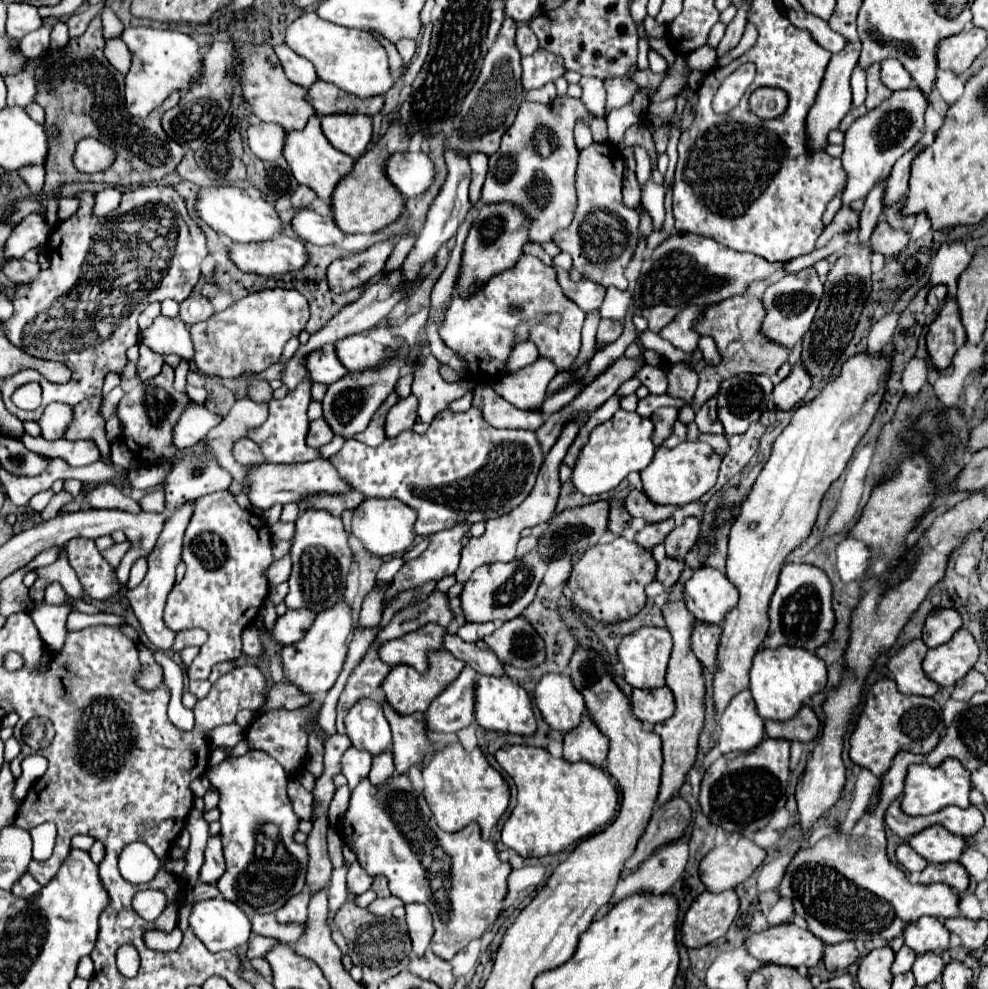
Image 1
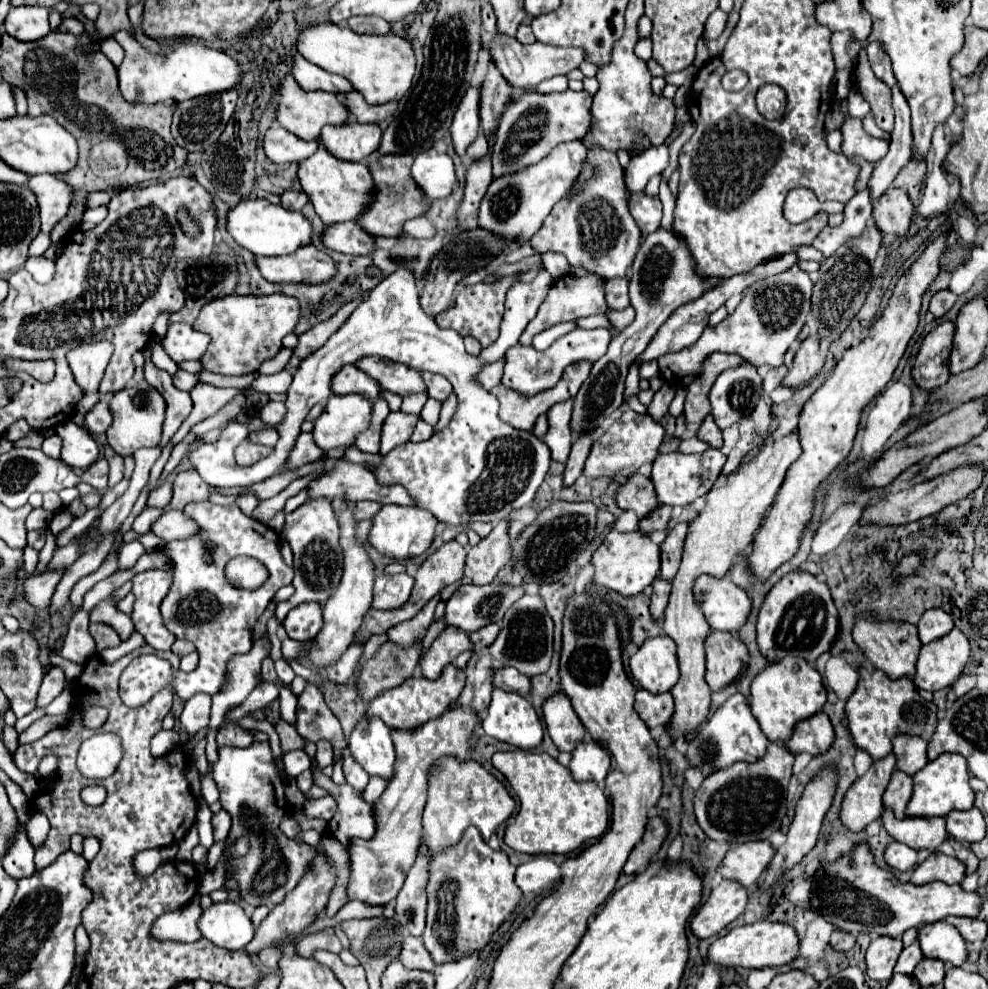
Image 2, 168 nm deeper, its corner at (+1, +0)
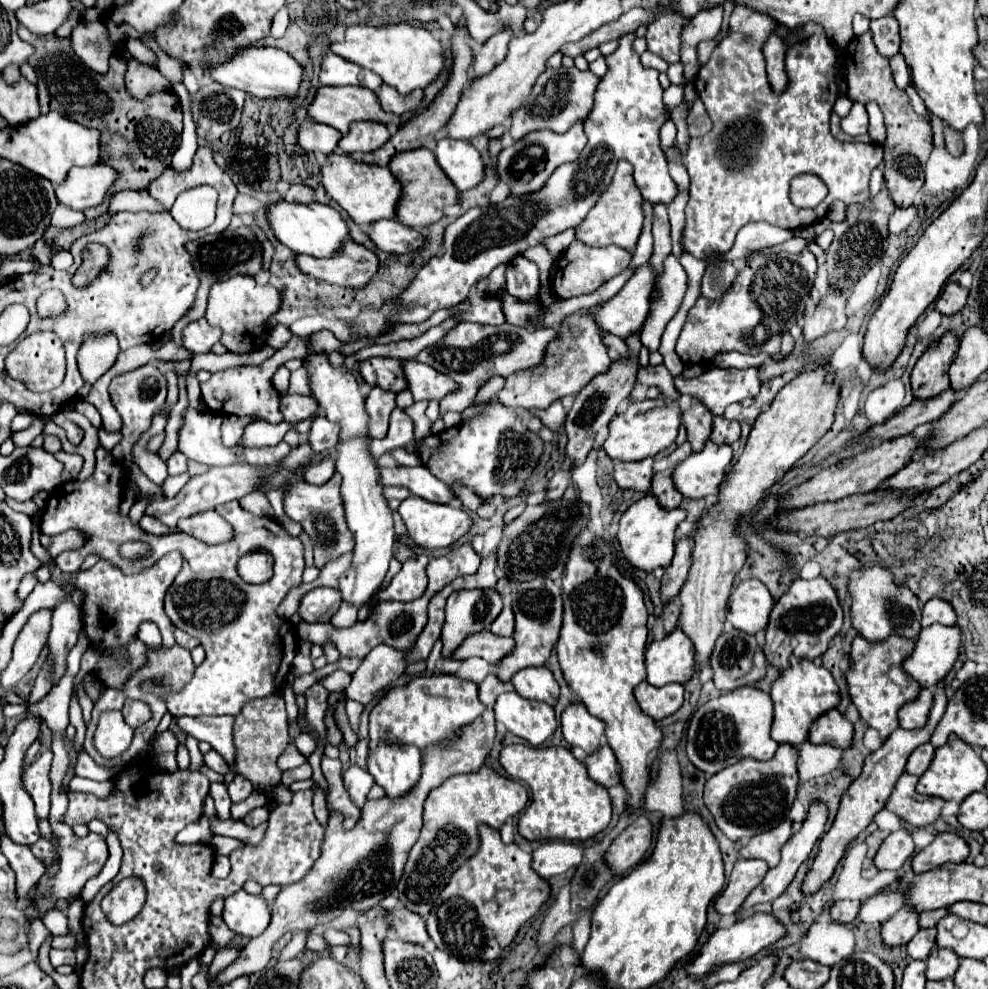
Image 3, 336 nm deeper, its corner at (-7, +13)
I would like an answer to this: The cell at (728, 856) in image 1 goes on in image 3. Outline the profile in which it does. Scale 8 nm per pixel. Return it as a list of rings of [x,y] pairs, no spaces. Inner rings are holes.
[[[784,820],[780,826],[756,834],[742,850],[742,858],[760,858],[768,864],[768,868],[776,866],[780,862],[780,848],[786,844],[786,840],[792,836],[792,822]]]

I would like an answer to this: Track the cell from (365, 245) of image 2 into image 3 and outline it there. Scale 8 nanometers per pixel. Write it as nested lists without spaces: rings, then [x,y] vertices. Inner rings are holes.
[[[398,220],[372,222],[372,226],[366,234],[376,244],[376,248],[380,248],[384,252],[394,252],[394,254],[414,252],[424,242],[424,236],[418,230],[408,228],[408,226],[400,224]]]

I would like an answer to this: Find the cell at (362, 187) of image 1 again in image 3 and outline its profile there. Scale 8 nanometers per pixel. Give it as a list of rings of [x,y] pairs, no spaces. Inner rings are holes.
[[[418,148],[418,150],[406,150],[400,154],[394,154],[392,160],[388,162],[388,170],[400,180],[402,184],[402,194],[398,204],[396,204],[396,220],[410,226],[410,228],[424,228],[440,220],[442,208],[452,206],[458,202],[458,192],[444,176],[442,168],[436,164],[436,158],[432,156],[432,150],[428,148]]]

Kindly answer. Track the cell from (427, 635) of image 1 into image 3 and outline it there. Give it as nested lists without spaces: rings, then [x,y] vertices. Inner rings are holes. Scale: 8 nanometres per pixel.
[[[488,630],[468,634],[464,642],[452,652],[452,660],[466,660],[472,656],[484,658],[488,664],[496,664],[500,656],[506,656],[512,650],[512,638],[500,638]]]

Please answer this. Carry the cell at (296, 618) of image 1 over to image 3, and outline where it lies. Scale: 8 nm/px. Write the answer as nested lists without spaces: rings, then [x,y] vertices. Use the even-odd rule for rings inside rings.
[[[314,588],[310,590],[298,608],[304,622],[328,622],[332,614],[340,608],[340,592],[334,588]]]

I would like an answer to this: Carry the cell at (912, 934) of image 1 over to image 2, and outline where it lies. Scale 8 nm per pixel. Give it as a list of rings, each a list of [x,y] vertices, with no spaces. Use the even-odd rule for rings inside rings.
[[[946,921],[922,927],[918,933],[918,941],[920,941],[924,957],[948,961],[954,967],[962,967],[968,959],[966,941]]]

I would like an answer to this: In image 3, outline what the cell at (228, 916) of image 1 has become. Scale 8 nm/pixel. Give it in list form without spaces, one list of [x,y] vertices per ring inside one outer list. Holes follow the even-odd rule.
[[[240,890],[226,898],[222,920],[232,932],[244,938],[254,938],[270,924],[270,910],[262,896],[252,896]]]

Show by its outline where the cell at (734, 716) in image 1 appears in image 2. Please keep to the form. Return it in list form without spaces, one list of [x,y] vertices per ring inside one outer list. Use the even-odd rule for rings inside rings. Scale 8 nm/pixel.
[[[734,693],[730,695],[714,713],[708,721],[704,721],[698,731],[696,731],[696,743],[688,743],[688,751],[686,751],[686,759],[692,767],[698,767],[704,777],[708,777],[712,771],[718,769],[726,769],[730,765],[734,765],[736,761],[746,761],[746,763],[754,763],[760,757],[764,757],[766,753],[766,745],[768,739],[764,737],[756,717],[752,717],[748,699],[742,693]]]

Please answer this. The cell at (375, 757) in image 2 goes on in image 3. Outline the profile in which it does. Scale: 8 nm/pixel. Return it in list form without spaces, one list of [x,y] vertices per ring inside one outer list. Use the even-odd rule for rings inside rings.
[[[380,740],[374,750],[368,750],[366,762],[374,782],[380,784],[388,796],[396,798],[416,784],[422,756],[420,750],[412,744]]]

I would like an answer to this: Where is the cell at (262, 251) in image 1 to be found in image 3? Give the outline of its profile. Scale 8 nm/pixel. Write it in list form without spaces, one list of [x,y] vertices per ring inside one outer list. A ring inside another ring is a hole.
[[[344,240],[342,246],[344,248],[340,248],[330,258],[312,258],[304,254],[296,254],[294,264],[300,272],[324,282],[332,282],[348,288],[364,286],[376,274],[378,268],[376,254],[372,254],[370,250],[366,250],[364,246],[352,240]]]

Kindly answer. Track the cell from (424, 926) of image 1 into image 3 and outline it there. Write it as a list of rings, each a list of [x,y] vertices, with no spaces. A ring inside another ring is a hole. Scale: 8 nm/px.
[[[482,766],[478,772],[452,776],[442,786],[434,788],[424,804],[424,826],[420,840],[412,846],[404,876],[398,884],[400,902],[426,918],[444,884],[448,884],[448,876],[456,870],[456,866],[468,860],[468,856],[476,854],[480,844],[478,824],[500,828],[508,818],[522,812],[526,802],[528,792],[520,782],[500,776],[488,766]]]

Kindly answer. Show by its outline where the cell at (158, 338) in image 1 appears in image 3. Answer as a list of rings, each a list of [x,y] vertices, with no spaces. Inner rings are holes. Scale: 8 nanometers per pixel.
[[[200,318],[196,322],[190,322],[182,330],[182,340],[190,352],[200,354],[200,352],[210,352],[212,344],[220,340],[220,334],[222,334],[220,328],[214,328],[208,324],[206,318]]]

